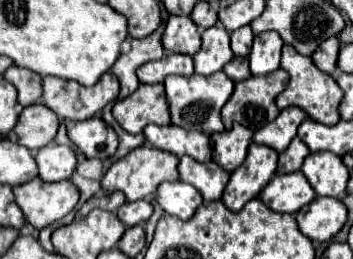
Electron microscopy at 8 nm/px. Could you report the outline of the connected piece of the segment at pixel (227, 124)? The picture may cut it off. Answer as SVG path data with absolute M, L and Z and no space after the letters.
M278 68L272 74L250 76L248 80L236 82L230 100L222 108L224 128L232 128L232 122L240 122L250 130L272 122L280 112L274 104L276 94L280 94L288 84L288 74Z

